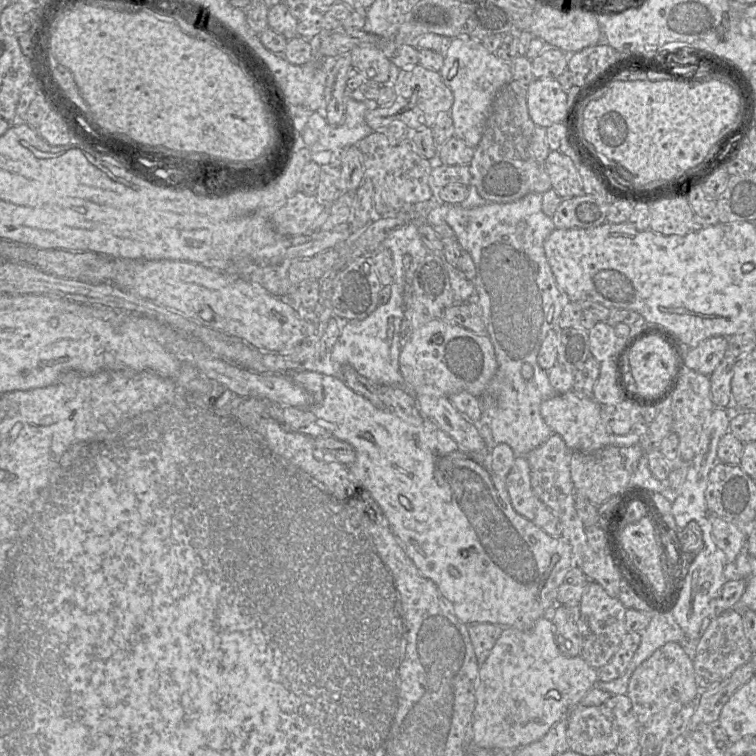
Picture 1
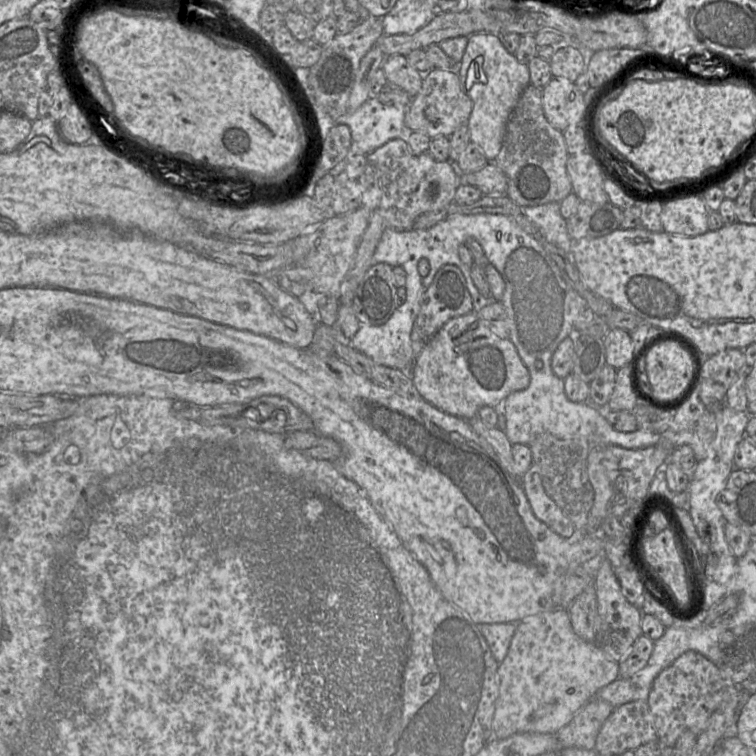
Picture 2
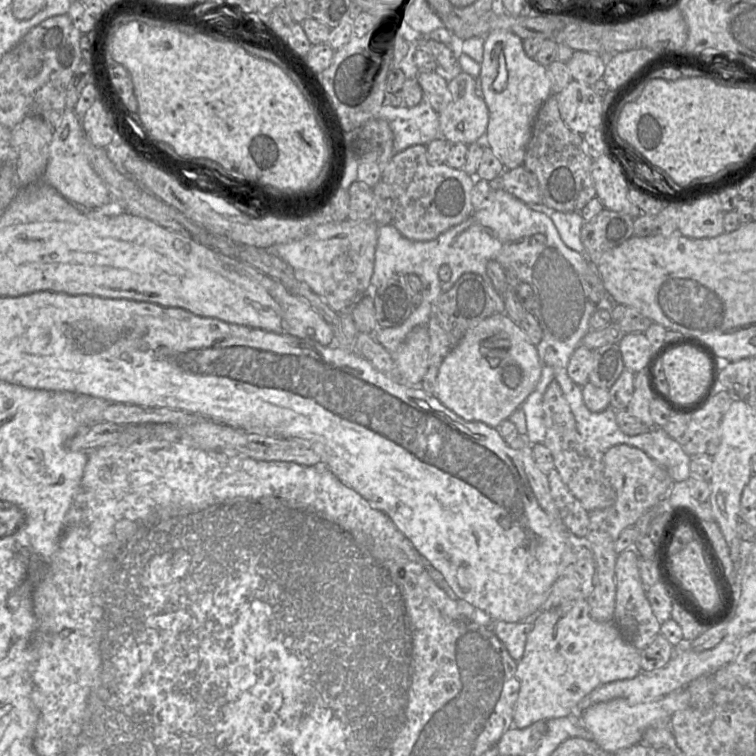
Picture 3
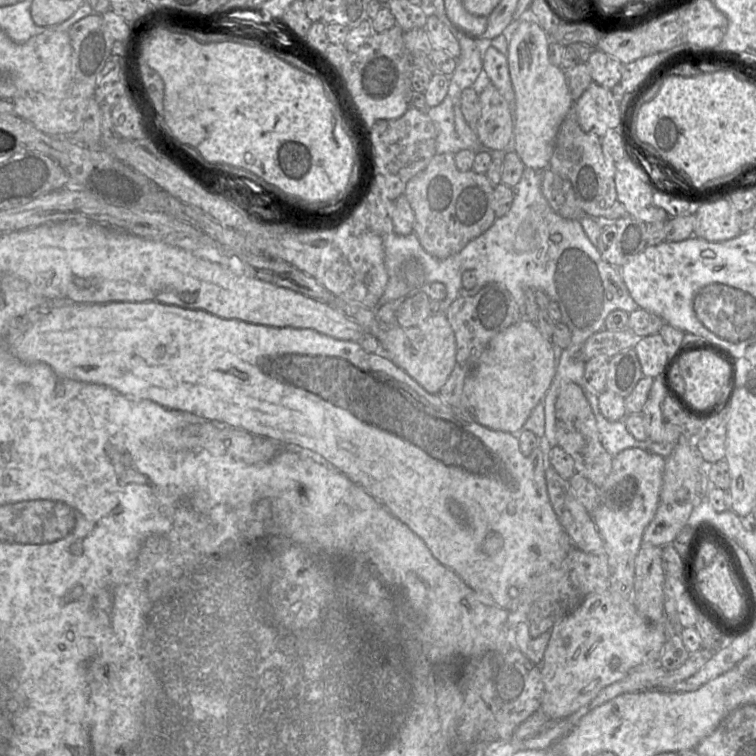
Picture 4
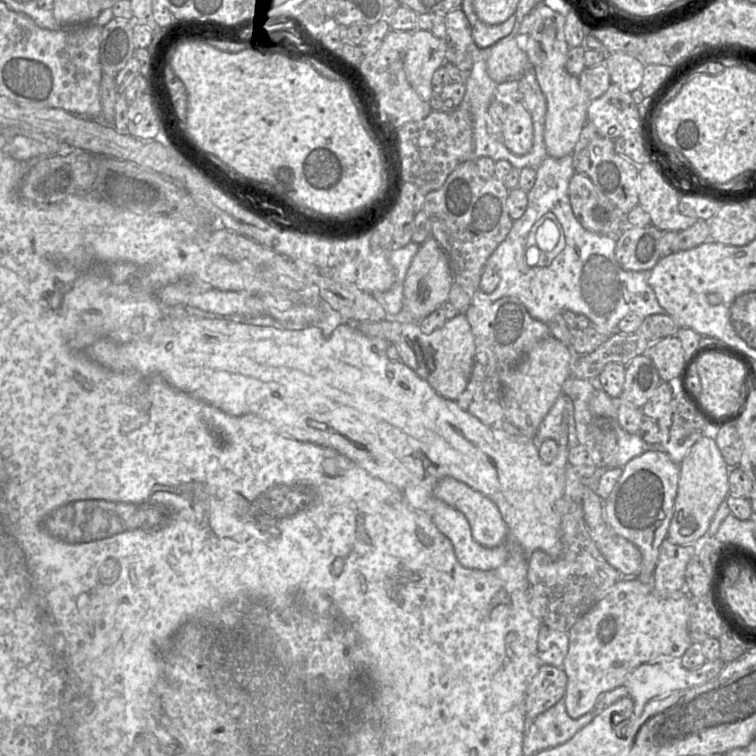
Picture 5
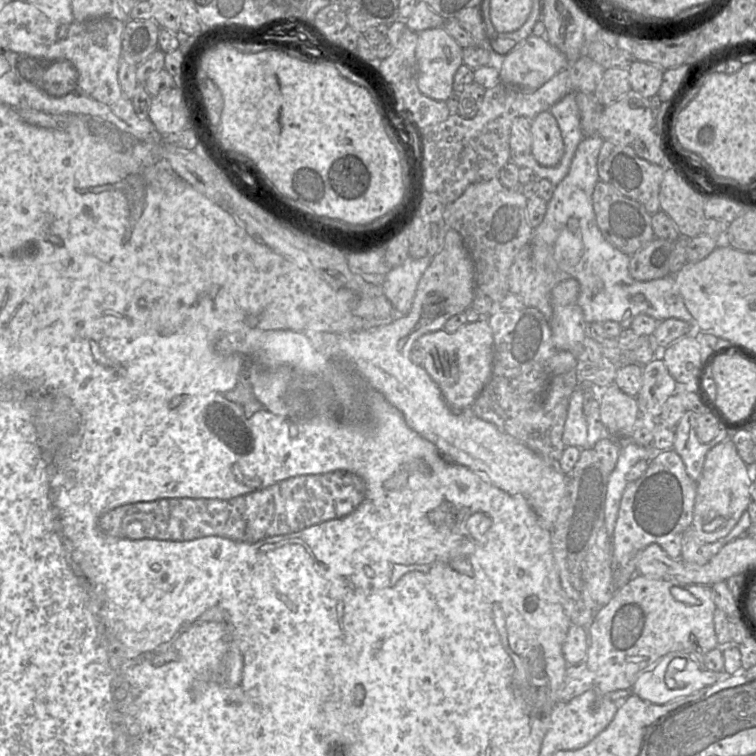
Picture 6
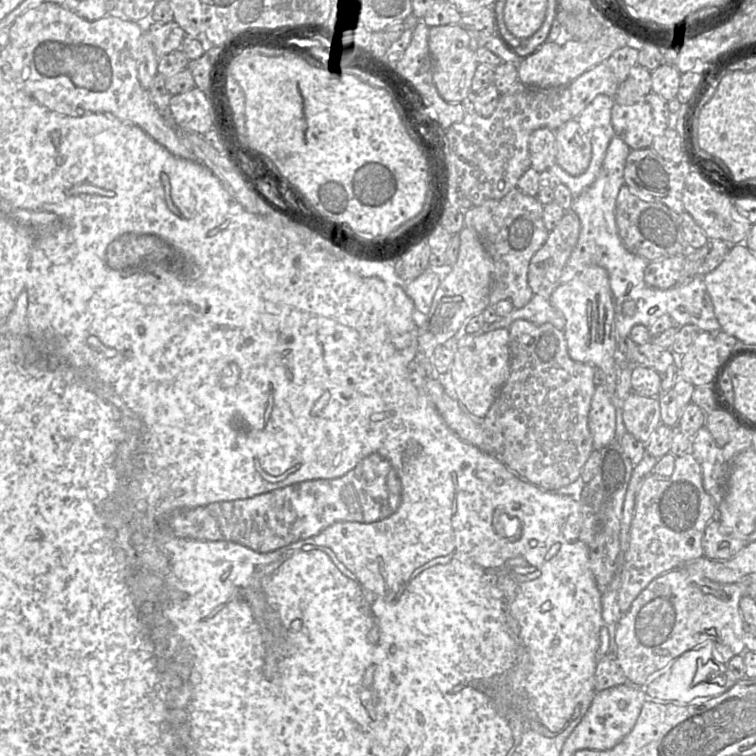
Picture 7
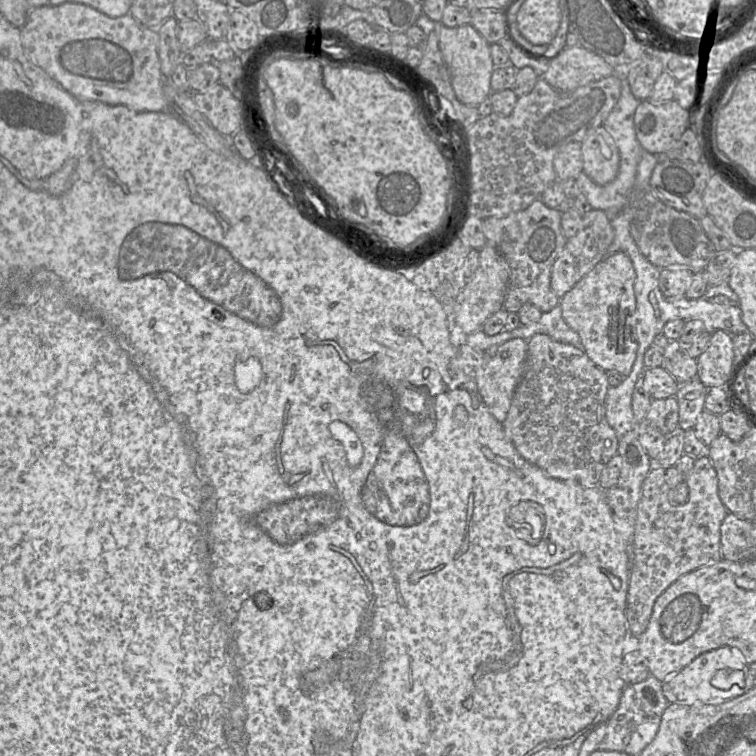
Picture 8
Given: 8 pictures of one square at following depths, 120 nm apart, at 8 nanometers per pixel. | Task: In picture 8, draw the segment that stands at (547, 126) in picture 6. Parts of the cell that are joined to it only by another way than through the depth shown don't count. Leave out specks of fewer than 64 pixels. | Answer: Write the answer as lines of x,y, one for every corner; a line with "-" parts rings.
601,126
591,130
581,143
583,171
599,185
612,182
619,170
620,155
612,136

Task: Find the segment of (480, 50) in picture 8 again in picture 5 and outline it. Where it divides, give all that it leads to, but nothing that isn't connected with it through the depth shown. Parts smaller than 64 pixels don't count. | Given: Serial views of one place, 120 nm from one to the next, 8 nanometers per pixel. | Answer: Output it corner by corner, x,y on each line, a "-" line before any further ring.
417,29
411,33
404,69
410,86
426,102
434,96
432,78
446,62
447,49
448,41
429,31

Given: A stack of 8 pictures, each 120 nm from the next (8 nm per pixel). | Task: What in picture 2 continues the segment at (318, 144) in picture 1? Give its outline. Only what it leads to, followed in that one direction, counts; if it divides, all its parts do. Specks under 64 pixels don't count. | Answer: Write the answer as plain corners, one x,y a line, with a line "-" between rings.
369,98
349,116
333,121
350,128
350,154
368,155
392,139
406,141
412,132
404,122
406,108
386,105
376,98

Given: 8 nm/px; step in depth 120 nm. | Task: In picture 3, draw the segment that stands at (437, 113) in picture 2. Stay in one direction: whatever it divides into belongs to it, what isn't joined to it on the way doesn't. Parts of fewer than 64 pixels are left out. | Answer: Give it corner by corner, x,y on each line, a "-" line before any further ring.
461,73
448,83
447,103
443,101
443,108
439,112
439,129
442,139
449,143
472,144
482,138
486,132
489,121
489,111
487,105
479,94
475,78
467,73

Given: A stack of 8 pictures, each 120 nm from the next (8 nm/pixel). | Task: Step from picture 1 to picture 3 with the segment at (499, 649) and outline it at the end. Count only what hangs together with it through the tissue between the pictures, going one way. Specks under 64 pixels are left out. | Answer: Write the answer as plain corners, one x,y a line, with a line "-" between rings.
586,599
542,612
528,634
523,656
517,661
519,693
512,728
571,716
579,702
598,687
640,674
640,661
640,650
624,640
612,621
599,622
591,617

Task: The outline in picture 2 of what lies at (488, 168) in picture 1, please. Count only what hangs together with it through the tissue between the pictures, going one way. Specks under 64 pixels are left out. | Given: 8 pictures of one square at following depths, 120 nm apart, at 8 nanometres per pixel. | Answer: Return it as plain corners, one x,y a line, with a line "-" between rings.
528,85
519,97
506,125
501,149
493,163
507,178
505,195
522,206
559,203
572,193
566,170
568,151
563,133
546,119
542,107
542,88

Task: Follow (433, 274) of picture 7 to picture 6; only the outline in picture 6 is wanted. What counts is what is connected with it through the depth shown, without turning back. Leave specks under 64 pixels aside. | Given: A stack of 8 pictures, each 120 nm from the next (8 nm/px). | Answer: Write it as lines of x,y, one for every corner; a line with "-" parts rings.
434,256
409,257
403,264
391,269
382,283
382,291
394,309
407,314
413,304
418,283

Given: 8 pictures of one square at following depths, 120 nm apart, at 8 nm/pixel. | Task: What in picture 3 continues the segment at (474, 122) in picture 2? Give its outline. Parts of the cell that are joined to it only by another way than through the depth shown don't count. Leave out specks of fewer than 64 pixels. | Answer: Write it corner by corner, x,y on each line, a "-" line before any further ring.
492,31
485,36
481,72
475,80
489,111
486,132
477,143
489,148
505,169
522,166
536,115
553,94
546,67
525,53
523,39
518,35

